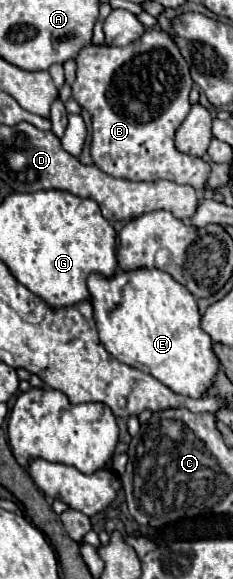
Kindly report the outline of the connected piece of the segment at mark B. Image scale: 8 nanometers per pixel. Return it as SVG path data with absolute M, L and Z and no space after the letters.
M150 30L144 32L140 40L122 48L90 44L80 50L76 64L78 72L72 84L72 96L92 116L90 156L94 164L114 178L166 178L176 184L190 184L202 192L210 174L210 164L186 156L174 146L174 130L192 108L188 102L192 78L172 38L162 30Z

